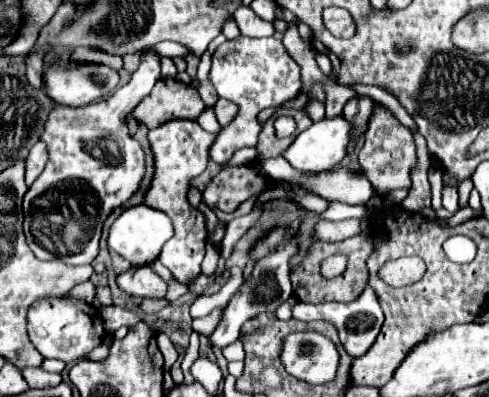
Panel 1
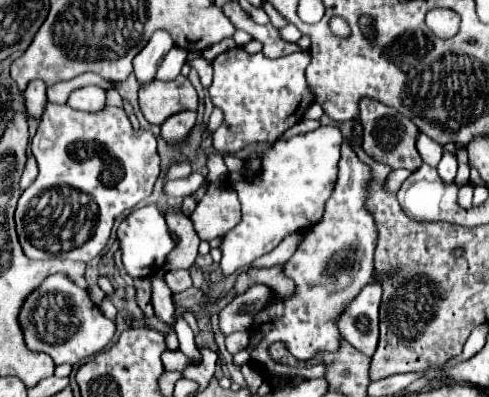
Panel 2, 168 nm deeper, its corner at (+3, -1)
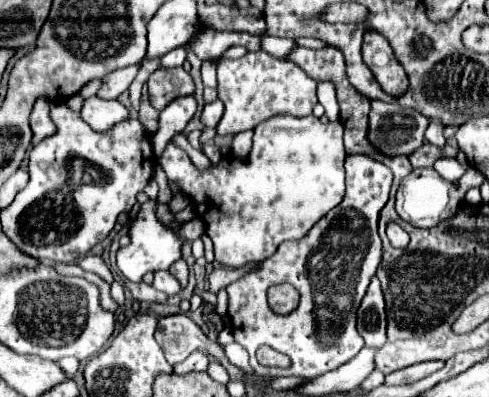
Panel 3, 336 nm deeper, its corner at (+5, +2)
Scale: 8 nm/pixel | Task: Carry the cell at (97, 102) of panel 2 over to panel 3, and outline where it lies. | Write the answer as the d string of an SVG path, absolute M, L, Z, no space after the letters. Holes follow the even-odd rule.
M89 97L83 101L81 117L95 129L95 131L107 131L113 123L123 121L127 117L127 109L117 99L101 99L101 97Z

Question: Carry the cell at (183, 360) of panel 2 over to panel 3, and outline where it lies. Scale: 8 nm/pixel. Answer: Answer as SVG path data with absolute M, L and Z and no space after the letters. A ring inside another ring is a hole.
M193 351L193 355L189 355L185 361L173 365L173 373L185 375L189 371L207 371L207 367L209 367L209 355L205 355L203 351Z

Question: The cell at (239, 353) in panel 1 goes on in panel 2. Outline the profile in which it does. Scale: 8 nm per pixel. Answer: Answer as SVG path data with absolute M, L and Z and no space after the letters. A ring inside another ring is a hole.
M233 332L225 338L225 344L227 344L227 350L231 354L237 354L239 350L245 350L247 344L249 344L249 334L247 332Z

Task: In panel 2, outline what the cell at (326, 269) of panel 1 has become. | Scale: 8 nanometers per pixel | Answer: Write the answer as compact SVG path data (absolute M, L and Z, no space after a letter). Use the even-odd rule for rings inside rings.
M345 138L341 146L339 180L335 192L327 200L325 216L301 236L293 256L283 264L283 274L295 282L295 294L289 298L275 294L265 310L253 318L251 332L261 334L261 342L251 350L251 360L263 364L269 372L295 374L295 368L277 366L271 360L267 348L273 342L283 342L297 360L311 360L319 352L339 350L343 336L337 328L337 318L371 282L375 270L373 254L377 246L377 228L373 214L365 208L369 182L371 168L357 158L357 154L351 150L351 142Z

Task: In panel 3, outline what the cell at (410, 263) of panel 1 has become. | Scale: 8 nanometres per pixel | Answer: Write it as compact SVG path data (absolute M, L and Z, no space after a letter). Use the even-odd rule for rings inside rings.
M281 283L269 289L269 305L275 313L289 313L297 307L297 303L299 303L299 293L293 285Z

